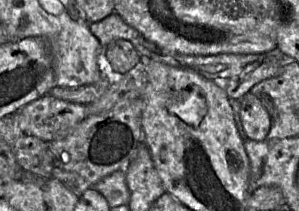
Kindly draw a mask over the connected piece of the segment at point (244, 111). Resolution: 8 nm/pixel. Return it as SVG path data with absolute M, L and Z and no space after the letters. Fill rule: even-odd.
M252 92L240 99L240 117L243 129L251 140L264 140L271 129L271 118L261 100Z

